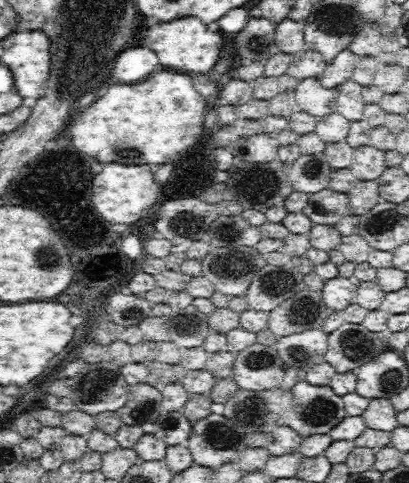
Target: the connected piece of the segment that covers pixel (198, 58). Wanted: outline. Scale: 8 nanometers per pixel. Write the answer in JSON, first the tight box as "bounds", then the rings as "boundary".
{"bounds":[145,17,223,73],"boundary":[[[185,17],[179,21],[153,25],[147,31],[145,41],[157,53],[161,65],[175,69],[175,71],[181,71],[181,73],[189,73],[189,71],[205,73],[205,71],[209,71],[217,63],[219,49],[223,47],[223,39],[217,33],[211,33],[209,27],[205,23],[201,23],[197,17]]]}

